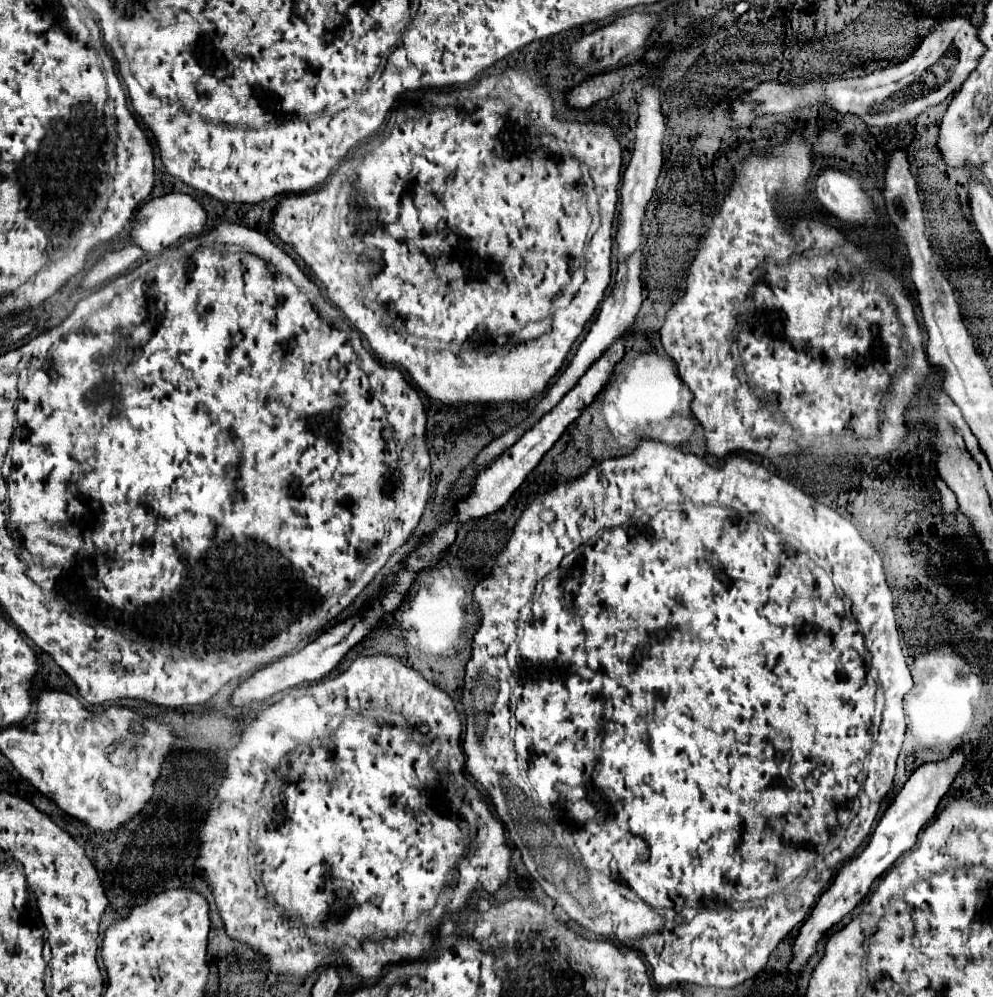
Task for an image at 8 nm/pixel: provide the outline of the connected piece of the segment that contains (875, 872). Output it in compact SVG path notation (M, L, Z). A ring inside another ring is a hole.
M963 745L961 749L957 749L957 753L953 753L953 757L945 759L945 761L937 761L937 763L925 763L921 765L905 783L905 787L895 795L895 799L891 801L891 805L887 807L887 811L883 813L883 817L879 819L875 831L869 837L869 843L857 851L847 863L843 863L835 877L831 879L831 885L827 887L827 891L821 895L821 899L817 901L811 917L803 923L799 937L795 939L793 945L793 963L789 963L789 971L791 971L791 981L797 977L797 973L801 971L801 967L807 963L807 959L815 953L817 941L825 935L827 929L831 929L835 923L839 923L859 901L861 897L869 891L871 887L871 879L879 877L883 871L887 871L905 851L909 851L915 841L917 841L917 833L921 831L921 827L927 825L927 821L933 819L933 813L939 805L939 799L947 793L949 785L953 783L955 775L959 771L951 771L951 769L963 769L965 763L969 761L973 745Z

